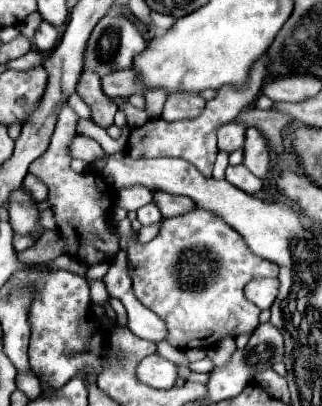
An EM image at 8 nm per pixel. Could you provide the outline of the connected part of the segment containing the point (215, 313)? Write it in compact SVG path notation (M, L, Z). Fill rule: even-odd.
M199 206L193 212L187 212L185 216L163 218L157 238L153 238L145 246L139 246L137 238L133 238L127 248L127 262L137 300L165 320L169 330L167 342L181 350L209 348L223 336L239 336L243 332L253 332L259 324L259 308L245 298L243 286L257 276L277 276L277 264L255 256L245 246L245 240L241 238L241 234L237 234L237 230L221 222L221 218L213 218L209 210L201 210Z

